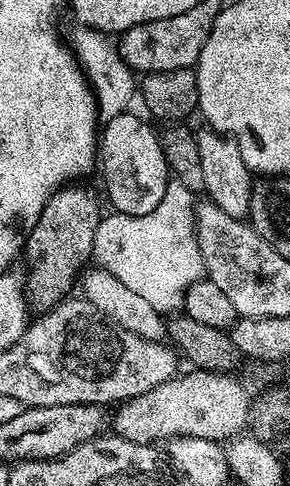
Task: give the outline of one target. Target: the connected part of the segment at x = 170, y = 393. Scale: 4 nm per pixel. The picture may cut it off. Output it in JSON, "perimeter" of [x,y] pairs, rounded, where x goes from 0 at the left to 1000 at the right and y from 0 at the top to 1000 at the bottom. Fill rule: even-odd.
{"perimeter":[[[714,759],[648,765],[662,767],[590,776],[545,796],[424,827],[397,844],[397,889],[479,916],[579,912],[610,899],[772,912],[817,897],[841,881],[845,823],[828,800],[762,770],[721,767]]]}

